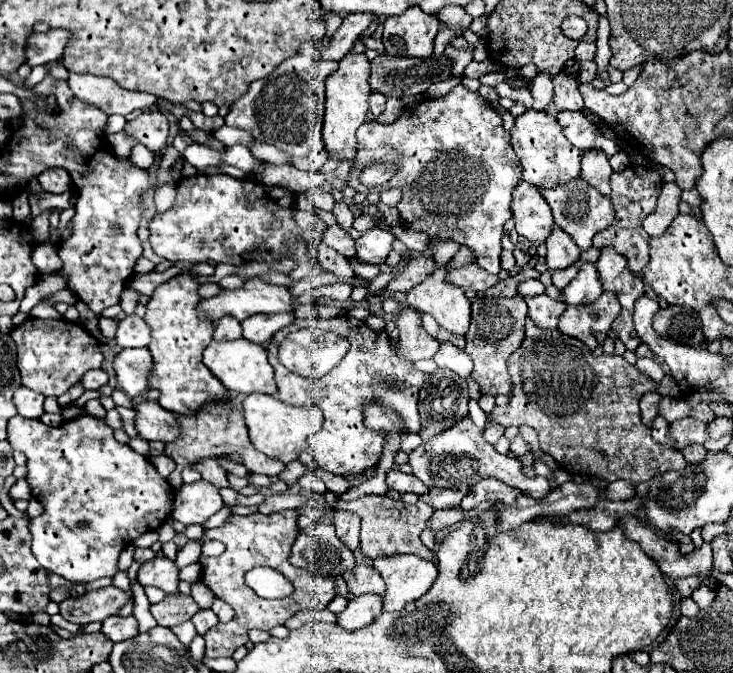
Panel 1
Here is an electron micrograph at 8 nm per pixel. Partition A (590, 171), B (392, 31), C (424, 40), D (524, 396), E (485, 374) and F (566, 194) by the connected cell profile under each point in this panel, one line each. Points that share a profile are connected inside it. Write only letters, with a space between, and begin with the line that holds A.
A
B C
D
E
F

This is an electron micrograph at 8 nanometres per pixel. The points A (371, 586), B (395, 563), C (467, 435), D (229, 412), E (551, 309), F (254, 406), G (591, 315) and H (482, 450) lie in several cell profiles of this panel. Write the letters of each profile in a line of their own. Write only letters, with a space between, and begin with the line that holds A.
A
B
C H
D
E
F
G

